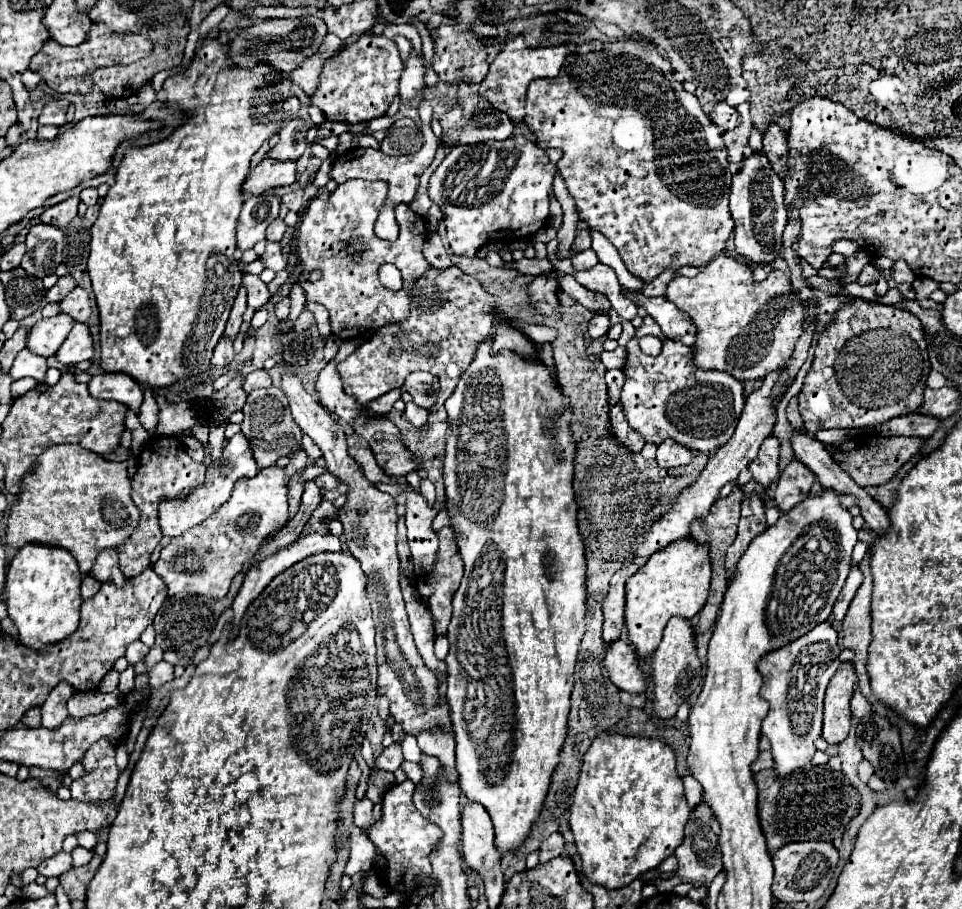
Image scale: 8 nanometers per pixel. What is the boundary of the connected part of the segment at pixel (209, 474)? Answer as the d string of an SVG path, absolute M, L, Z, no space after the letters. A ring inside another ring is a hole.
M236 434L228 440L224 452L222 452L222 460L214 462L208 470L206 470L206 480L204 486L196 488L186 500L164 500L160 504L158 510L158 518L160 518L160 528L164 536L180 536L182 532L186 532L188 528L200 524L202 520L206 520L208 516L212 516L232 494L234 484L240 478L252 478L258 472L258 464L254 462L254 454L250 450L250 442L246 442L244 434Z

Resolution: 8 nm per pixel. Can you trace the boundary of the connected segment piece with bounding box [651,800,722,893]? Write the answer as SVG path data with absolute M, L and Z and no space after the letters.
M702 800L692 812L690 812L690 818L684 826L684 842L676 848L676 858L678 858L678 874L669 879L653 879L651 881L659 892L671 892L673 885L690 882L694 886L708 886L714 876L722 870L722 852L720 852L720 846L718 846L718 836L712 832L710 828L710 822L712 822L712 810L710 806Z

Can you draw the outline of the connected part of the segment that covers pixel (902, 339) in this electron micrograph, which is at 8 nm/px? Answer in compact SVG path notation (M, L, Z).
M852 298L818 334L814 362L798 394L804 428L814 436L822 428L870 428L890 418L920 412L928 374L922 322L902 308Z

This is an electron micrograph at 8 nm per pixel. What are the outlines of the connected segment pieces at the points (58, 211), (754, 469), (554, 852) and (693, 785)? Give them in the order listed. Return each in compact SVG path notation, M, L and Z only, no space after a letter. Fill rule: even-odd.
M72 196L60 204L54 204L50 208L46 208L40 216L40 222L46 222L46 224L54 224L58 228L66 228L68 222L76 216L76 206L78 206L80 198L78 196Z
M770 436L762 442L760 452L754 462L750 462L750 472L758 484L768 488L778 476L778 456L780 456L780 442L778 438Z
M560 832L550 834L550 836L542 842L542 846L540 846L540 864L550 862L552 858L560 856L562 850L564 850L564 838L562 838L562 834L560 834Z
M690 774L684 776L684 788L686 788L686 800L688 800L688 806L696 806L702 798L702 786L696 778L692 778Z

